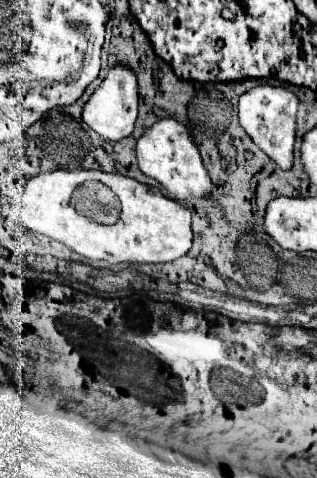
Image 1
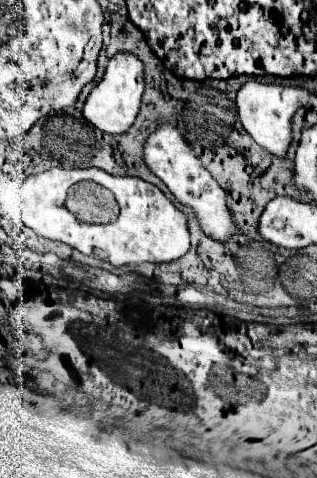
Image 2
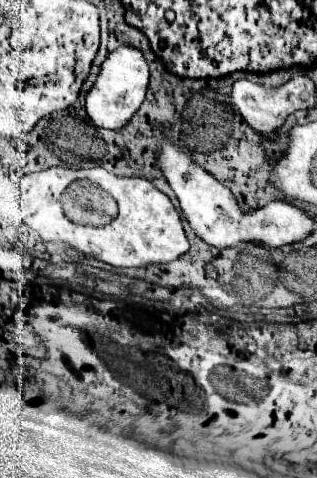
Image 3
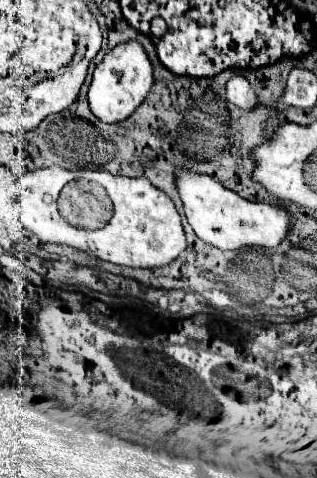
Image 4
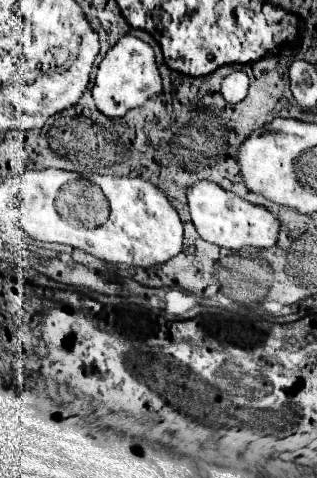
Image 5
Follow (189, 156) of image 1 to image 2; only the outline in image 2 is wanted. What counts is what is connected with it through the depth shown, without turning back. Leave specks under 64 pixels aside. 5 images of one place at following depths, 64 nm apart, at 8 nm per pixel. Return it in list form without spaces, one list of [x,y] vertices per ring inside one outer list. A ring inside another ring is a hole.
[[[162,124],[144,146],[144,160],[148,168],[168,186],[168,190],[176,196],[176,200],[194,212],[200,230],[212,238],[214,242],[224,242],[234,234],[240,234],[240,226],[232,218],[232,210],[226,204],[226,190],[216,184],[210,172],[196,158],[192,148],[186,144],[182,134],[174,130],[170,124]]]

